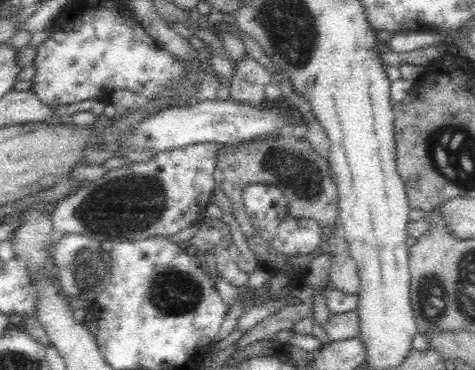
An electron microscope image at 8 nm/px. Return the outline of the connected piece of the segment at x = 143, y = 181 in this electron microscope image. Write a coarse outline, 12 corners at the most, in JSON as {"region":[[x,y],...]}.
{"region":[[219,144],[156,151],[51,205],[53,231],[170,237],[213,195]]}

